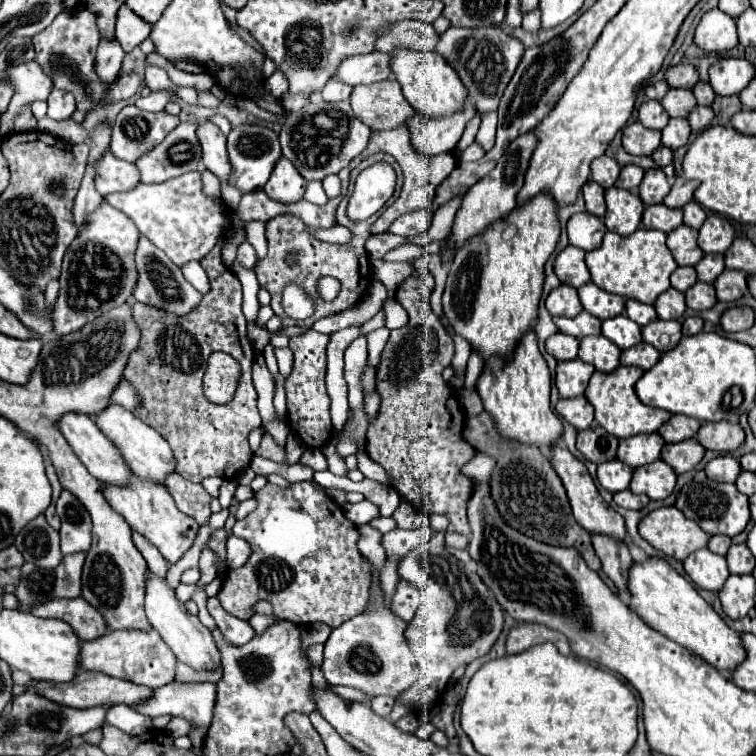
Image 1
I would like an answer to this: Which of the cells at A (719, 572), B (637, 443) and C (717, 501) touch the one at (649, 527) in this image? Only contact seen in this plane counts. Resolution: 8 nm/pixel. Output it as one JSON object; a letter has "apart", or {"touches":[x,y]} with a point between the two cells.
{"A":{"touches":[693,552]},"B":"apart","C":{"touches":[692,520]}}

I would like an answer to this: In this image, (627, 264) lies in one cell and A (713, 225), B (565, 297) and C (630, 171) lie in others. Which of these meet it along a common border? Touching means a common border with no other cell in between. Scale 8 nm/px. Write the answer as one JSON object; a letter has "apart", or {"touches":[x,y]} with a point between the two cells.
{"A":"apart","B":"apart","C":"apart"}

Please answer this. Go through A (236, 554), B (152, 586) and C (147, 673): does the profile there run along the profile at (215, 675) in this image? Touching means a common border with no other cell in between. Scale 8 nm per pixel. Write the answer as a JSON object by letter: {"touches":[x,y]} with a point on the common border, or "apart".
{"A":"apart","B":{"touches":[196,669]},"C":{"touches":[176,672]}}

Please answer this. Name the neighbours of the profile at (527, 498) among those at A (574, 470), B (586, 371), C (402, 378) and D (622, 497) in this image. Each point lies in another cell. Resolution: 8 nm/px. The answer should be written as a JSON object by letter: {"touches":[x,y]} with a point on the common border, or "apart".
{"A":{"touches":[567,496]},"B":"apart","C":{"touches":[463,435]},"D":"apart"}

